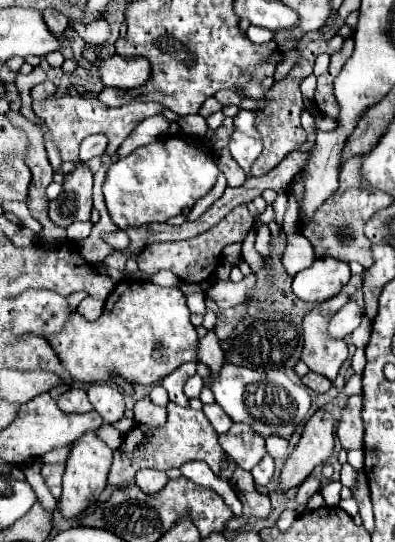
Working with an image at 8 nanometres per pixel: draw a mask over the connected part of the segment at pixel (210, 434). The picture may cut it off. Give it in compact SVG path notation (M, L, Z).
M175 403L167 405L167 421L161 427L149 425L135 425L131 431L125 433L123 443L119 449L113 451L113 463L109 469L109 485L123 485L135 477L135 473L143 467L153 469L173 469L181 467L189 461L205 461L215 475L221 471L221 461L225 451L217 441L217 431L203 415L203 411L195 411L191 407L179 407Z

